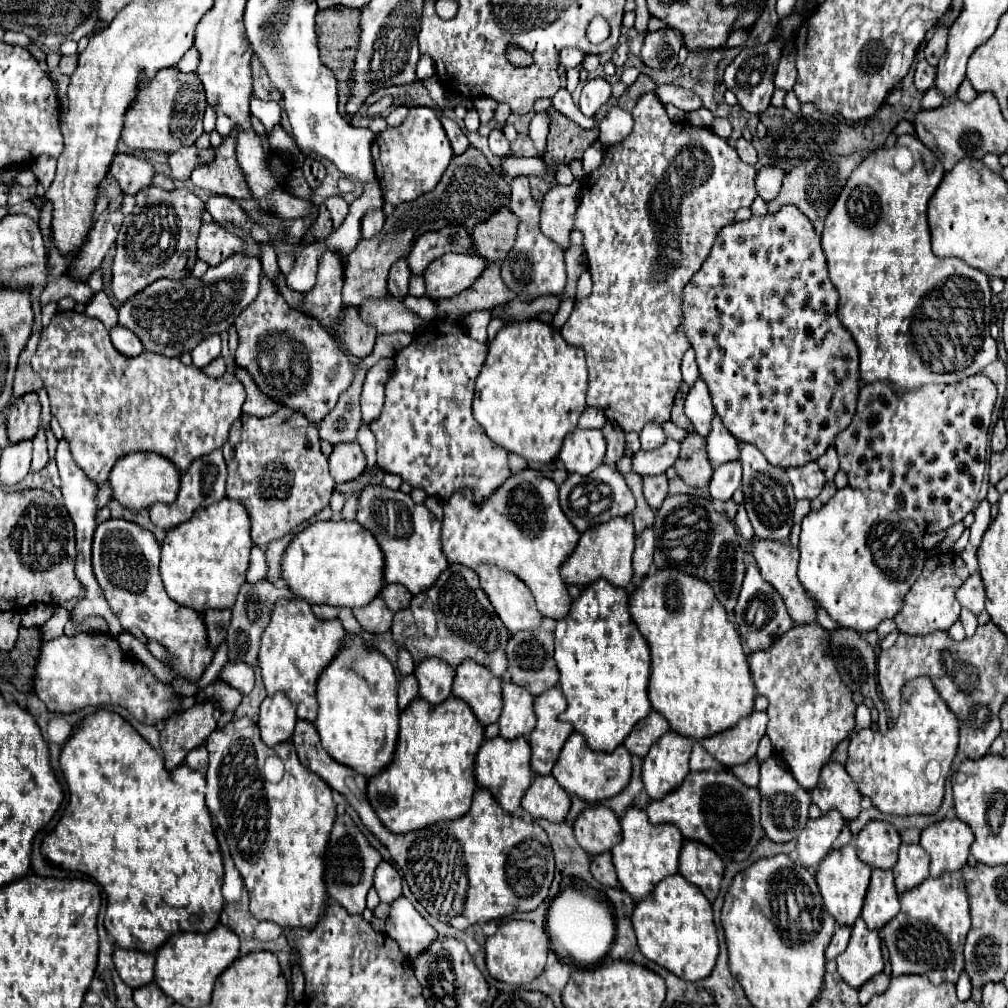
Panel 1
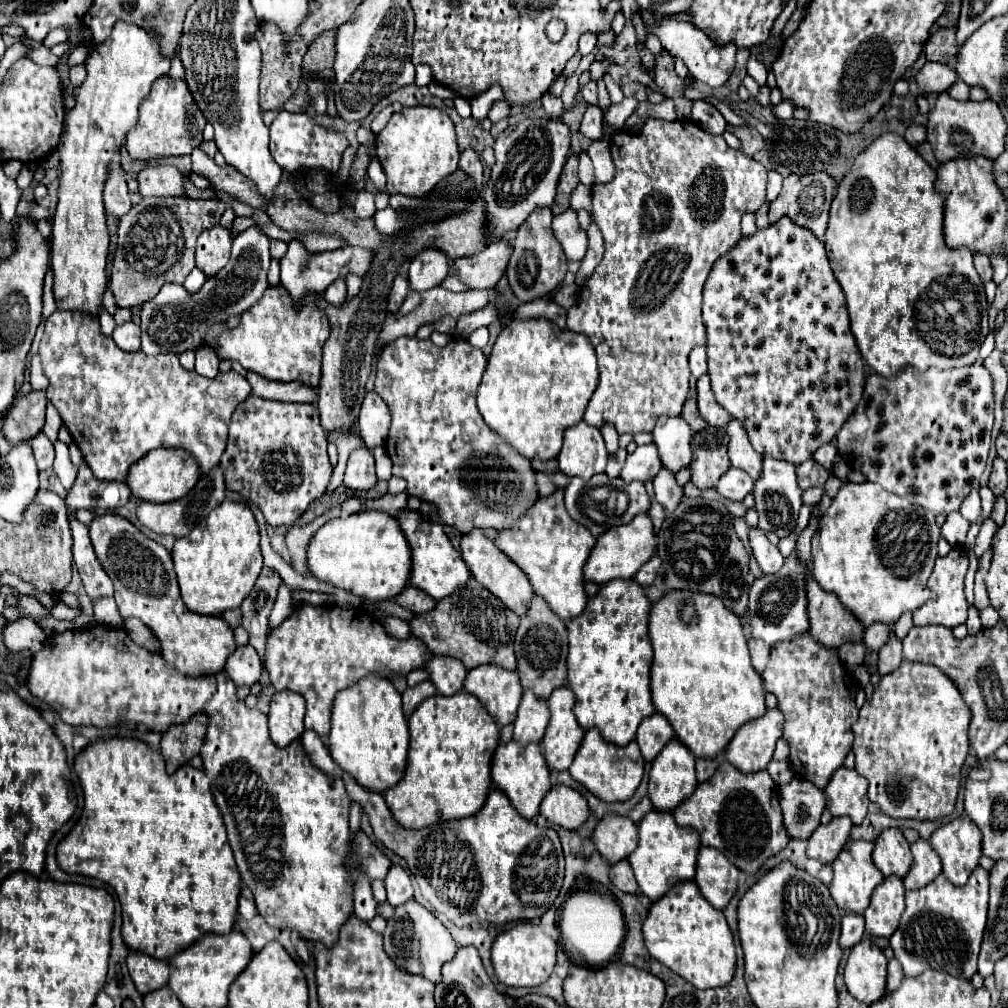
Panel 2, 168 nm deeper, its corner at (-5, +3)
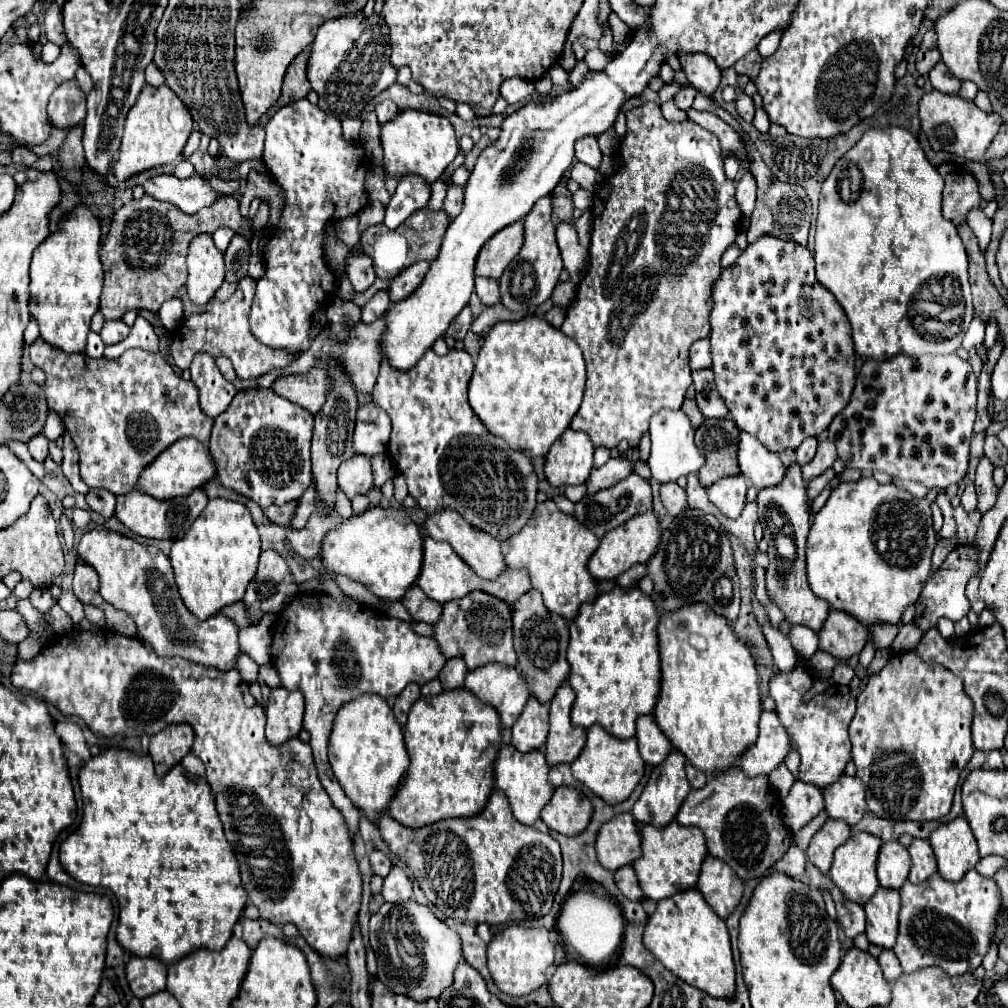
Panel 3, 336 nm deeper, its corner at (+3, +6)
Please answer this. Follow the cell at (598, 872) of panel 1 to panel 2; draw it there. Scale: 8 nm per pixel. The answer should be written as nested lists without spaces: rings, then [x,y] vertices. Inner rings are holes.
[[[622,860],[622,862],[610,866],[610,880],[616,888],[620,888],[626,894],[636,894],[638,892],[638,882],[634,880],[634,874],[632,874],[632,868],[630,868],[628,860]]]

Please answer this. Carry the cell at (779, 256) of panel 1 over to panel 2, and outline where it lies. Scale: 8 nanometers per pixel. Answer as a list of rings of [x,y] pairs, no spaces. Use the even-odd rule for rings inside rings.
[[[780,218],[776,224],[768,226],[766,230],[758,230],[756,234],[742,238],[734,250],[730,250],[726,256],[722,256],[706,284],[704,284],[704,306],[702,306],[702,318],[708,330],[708,376],[712,380],[712,390],[714,396],[718,400],[720,406],[724,406],[736,420],[742,422],[742,426],[746,428],[750,442],[754,446],[756,452],[764,454],[764,456],[772,456],[778,460],[786,460],[792,464],[802,464],[804,460],[812,458],[812,454],[826,442],[830,442],[832,438],[836,438],[836,434],[840,432],[842,424],[848,420],[848,416],[854,412],[858,400],[862,398],[864,392],[864,360],[858,352],[856,340],[850,332],[850,324],[848,324],[848,312],[846,312],[846,300],[844,300],[844,292],[838,284],[838,280],[834,280],[834,274],[830,272],[830,264],[826,258],[826,250],[824,244],[806,228],[796,226],[792,220],[788,218]]]

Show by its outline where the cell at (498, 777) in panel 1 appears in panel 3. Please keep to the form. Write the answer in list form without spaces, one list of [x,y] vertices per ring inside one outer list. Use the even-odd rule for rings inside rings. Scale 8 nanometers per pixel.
[[[504,745],[498,751],[498,757],[494,761],[496,787],[508,797],[514,817],[518,821],[522,821],[524,825],[534,825],[534,821],[540,817],[542,807],[552,797],[554,787],[550,787],[550,783],[548,783],[548,771],[550,771],[550,767],[544,759],[544,753],[538,749],[524,755],[524,753],[518,753],[518,749],[514,749],[512,745]]]

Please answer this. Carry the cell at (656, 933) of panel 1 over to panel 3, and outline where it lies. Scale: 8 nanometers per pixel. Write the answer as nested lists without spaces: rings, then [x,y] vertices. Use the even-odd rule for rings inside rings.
[[[696,887],[658,901],[656,911],[648,917],[648,923],[644,927],[644,947],[654,953],[668,971],[672,971],[692,987],[702,989],[712,997],[734,995],[736,971],[726,925],[708,907]]]

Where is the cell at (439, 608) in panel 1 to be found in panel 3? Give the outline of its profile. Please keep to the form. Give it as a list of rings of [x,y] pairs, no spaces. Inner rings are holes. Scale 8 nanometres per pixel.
[[[472,591],[460,599],[442,605],[442,617],[432,625],[434,639],[444,657],[462,657],[468,669],[482,667],[490,661],[514,665],[516,653],[512,647],[512,609],[506,601],[492,597],[486,591]]]

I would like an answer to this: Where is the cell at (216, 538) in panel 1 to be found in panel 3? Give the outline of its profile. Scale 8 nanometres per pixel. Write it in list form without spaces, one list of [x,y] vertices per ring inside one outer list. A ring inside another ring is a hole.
[[[210,499],[202,515],[182,539],[174,541],[170,551],[176,587],[188,611],[198,619],[206,619],[216,615],[222,607],[240,601],[256,575],[258,557],[260,537],[248,507],[228,499]]]

